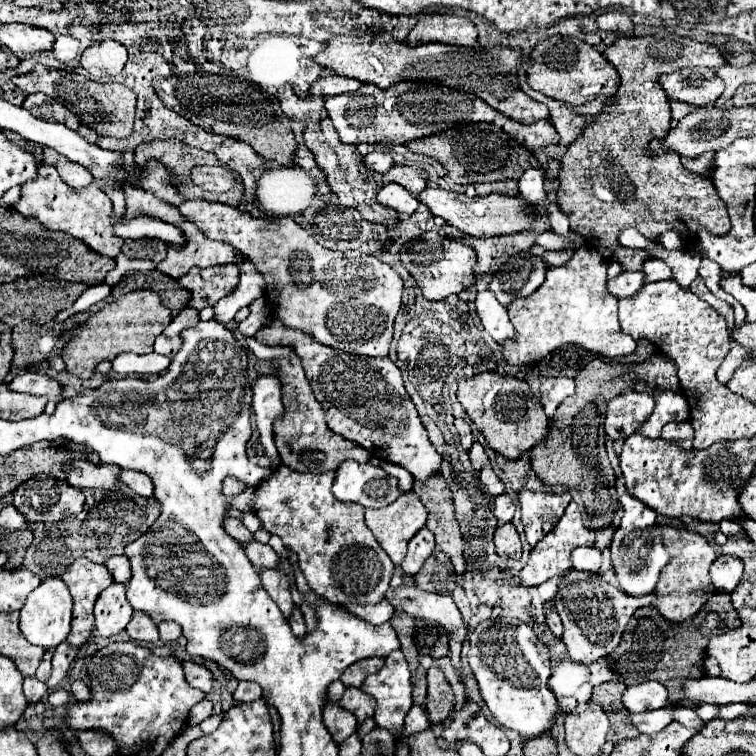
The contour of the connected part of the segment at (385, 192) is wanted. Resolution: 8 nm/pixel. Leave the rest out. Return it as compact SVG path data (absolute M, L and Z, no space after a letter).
M398 184L382 186L378 190L378 202L382 206L394 208L396 212L402 212L402 214L412 214L420 206L418 198L412 196L410 192L406 192L406 188L398 188Z

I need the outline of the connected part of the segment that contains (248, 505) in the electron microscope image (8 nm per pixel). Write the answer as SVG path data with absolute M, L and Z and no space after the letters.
M246 488L242 494L234 496L230 502L234 508L242 510L242 512L252 512L252 504L254 504L254 488Z

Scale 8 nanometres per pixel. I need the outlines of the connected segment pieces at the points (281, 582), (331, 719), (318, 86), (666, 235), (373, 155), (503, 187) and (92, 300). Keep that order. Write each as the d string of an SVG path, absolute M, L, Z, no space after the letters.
M260 570L260 578L262 584L266 588L266 592L272 596L272 600L278 604L278 608L282 610L282 614L286 616L286 620L290 620L292 610L296 608L292 598L290 598L290 586L286 584L286 576L282 576L282 572L274 572L274 570Z
M326 700L322 716L324 716L324 726L328 728L328 732L334 736L334 740L338 744L356 732L358 720L354 718L354 714L350 714L348 710L340 708L338 704L334 704L330 700Z
M324 76L320 80L316 80L312 86L310 86L310 94L312 96L334 96L334 94L348 94L348 92L354 92L362 86L362 82L358 80L350 80L350 78L344 78L344 76Z
M666 230L666 232L662 232L662 236L658 236L658 244L664 246L666 250L680 250L682 238L678 236L676 230Z
M374 150L374 152L370 152L370 154L366 154L366 156L362 158L362 164L364 164L366 168L374 170L374 172L384 174L384 172L388 172L388 170L392 168L392 158L390 158L390 154L384 154L384 152Z
M502 180L502 182L492 182L492 184L476 184L476 192L482 190L482 194L498 192L506 196L516 196L518 194L518 180Z
M98 284L98 286L90 286L76 302L74 302L74 306L72 308L68 308L68 310L62 310L60 314L58 314L58 320L60 322L64 322L66 318L70 318L70 316L74 316L74 314L78 314L78 312L86 312L92 304L96 304L96 302L100 302L100 300L104 300L106 296L110 294L110 286L108 284Z

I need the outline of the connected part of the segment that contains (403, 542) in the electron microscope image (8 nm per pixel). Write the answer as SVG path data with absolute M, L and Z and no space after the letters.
M414 492L402 494L394 504L380 510L366 510L366 526L376 536L378 544L386 550L394 564L406 556L410 538L426 526L426 508Z

